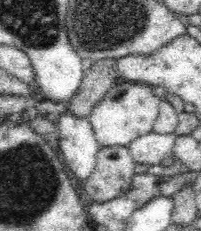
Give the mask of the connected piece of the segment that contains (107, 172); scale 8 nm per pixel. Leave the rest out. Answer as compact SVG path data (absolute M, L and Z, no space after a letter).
M101 147L97 153L95 168L83 183L85 193L98 203L118 197L122 193L122 187L134 177L136 164L127 147Z

